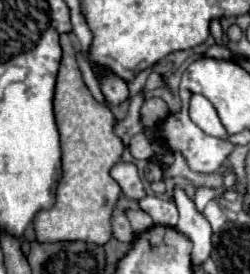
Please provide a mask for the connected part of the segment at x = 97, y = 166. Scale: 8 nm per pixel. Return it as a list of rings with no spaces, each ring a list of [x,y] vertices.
[[[68,34],[60,36],[62,62],[56,78],[54,116],[62,146],[62,178],[56,186],[54,208],[34,216],[36,240],[62,242],[86,240],[88,244],[106,244],[112,238],[110,216],[120,196],[118,182],[110,176],[110,168],[120,162],[124,152],[122,140],[114,134],[114,116],[106,104],[92,98],[76,64],[76,52]]]

